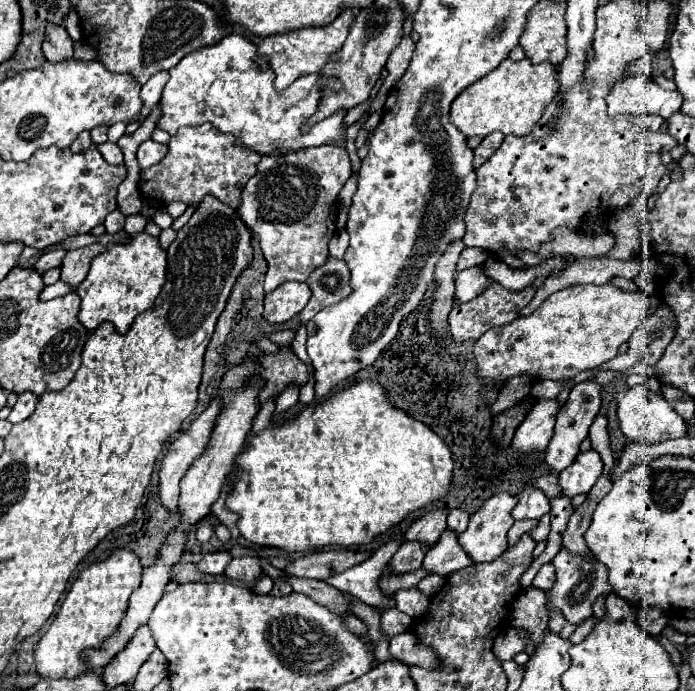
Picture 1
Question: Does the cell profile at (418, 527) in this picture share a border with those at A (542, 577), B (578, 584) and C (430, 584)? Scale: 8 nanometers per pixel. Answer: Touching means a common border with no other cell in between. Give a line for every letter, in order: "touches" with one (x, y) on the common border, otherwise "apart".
A: apart
B: apart
C: apart

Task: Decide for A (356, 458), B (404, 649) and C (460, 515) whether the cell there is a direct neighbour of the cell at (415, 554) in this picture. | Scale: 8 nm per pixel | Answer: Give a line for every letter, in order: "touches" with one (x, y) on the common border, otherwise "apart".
A: apart
B: apart
C: apart

